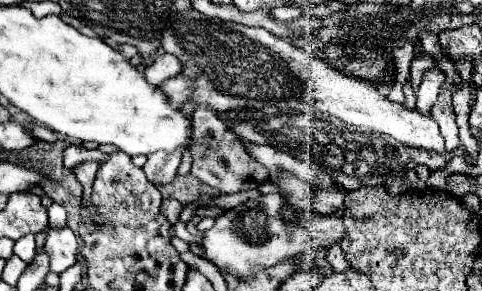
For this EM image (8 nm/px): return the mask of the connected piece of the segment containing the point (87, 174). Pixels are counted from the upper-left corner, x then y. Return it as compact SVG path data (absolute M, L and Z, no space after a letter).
M83 162L75 168L75 174L79 178L79 182L83 184L85 188L85 198L83 198L83 206L91 206L89 202L89 194L91 194L91 186L93 186L93 180L95 180L95 174L99 170L101 162Z

